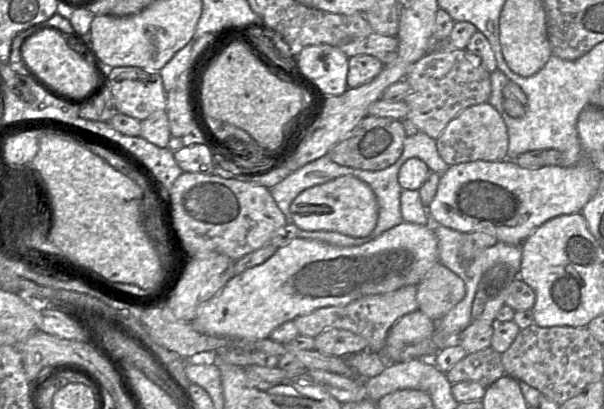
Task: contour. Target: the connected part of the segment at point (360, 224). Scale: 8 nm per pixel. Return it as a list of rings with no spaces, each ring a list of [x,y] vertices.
[[[341,176],[301,192],[290,205],[290,221],[305,231],[334,231],[354,238],[370,235],[378,221],[378,204],[371,187],[360,179]]]

